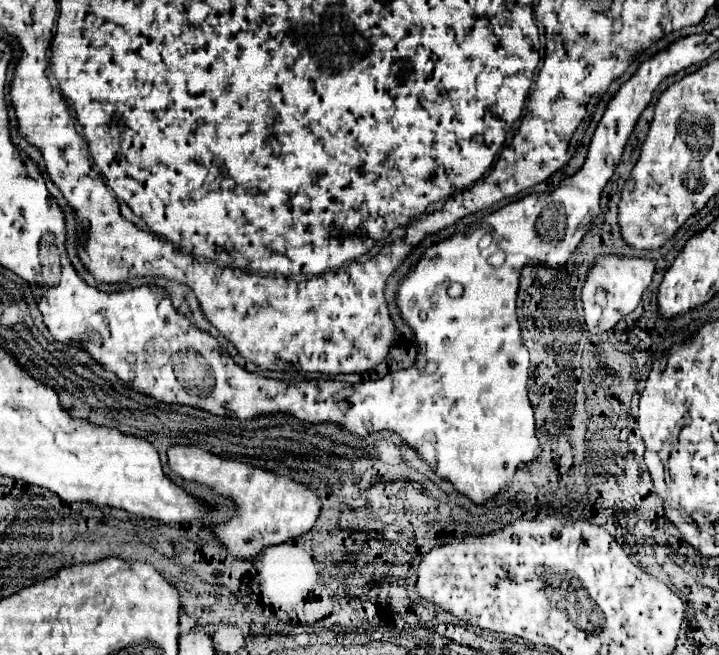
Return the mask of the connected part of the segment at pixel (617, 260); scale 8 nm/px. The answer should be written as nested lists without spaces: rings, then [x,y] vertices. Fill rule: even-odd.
[[[600,255],[596,259],[596,265],[590,269],[588,281],[582,289],[586,329],[594,335],[614,329],[620,319],[630,315],[638,307],[642,293],[652,283],[652,275],[654,275],[654,263],[648,259]]]

